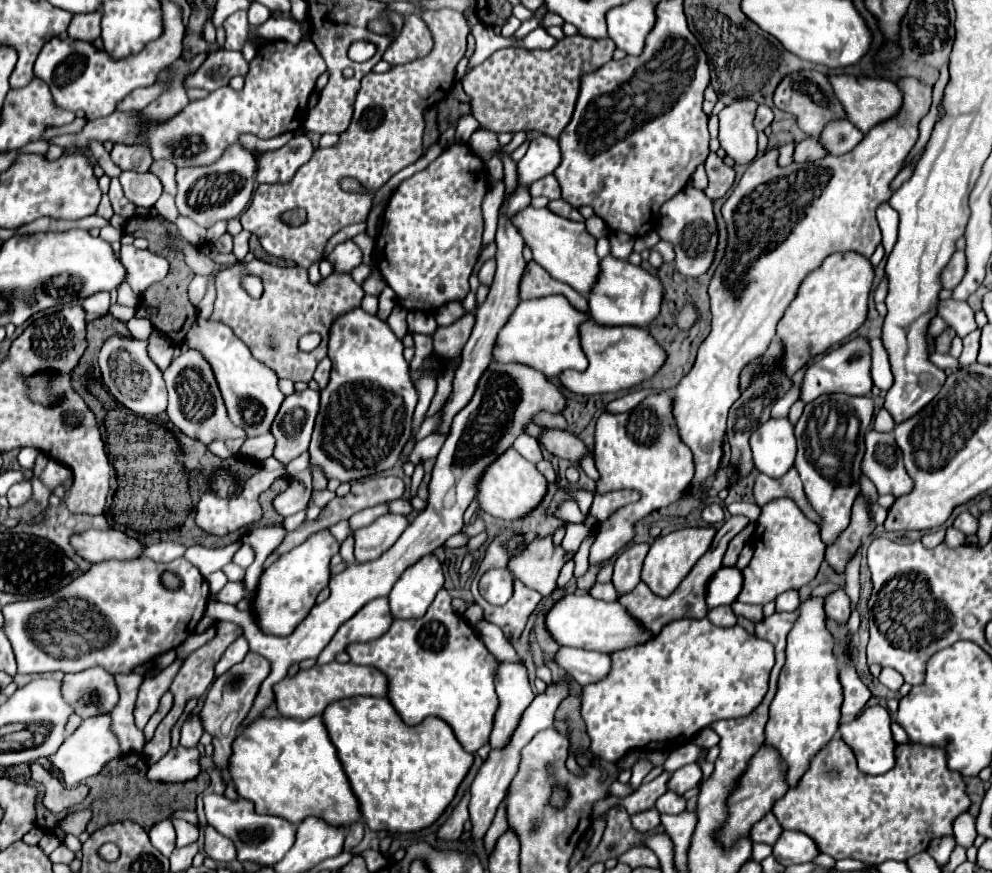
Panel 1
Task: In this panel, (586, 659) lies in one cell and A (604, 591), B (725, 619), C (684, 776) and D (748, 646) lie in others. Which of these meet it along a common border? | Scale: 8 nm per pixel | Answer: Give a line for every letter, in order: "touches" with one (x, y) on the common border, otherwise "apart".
A: apart
B: apart
C: apart
D: touches (605, 674)

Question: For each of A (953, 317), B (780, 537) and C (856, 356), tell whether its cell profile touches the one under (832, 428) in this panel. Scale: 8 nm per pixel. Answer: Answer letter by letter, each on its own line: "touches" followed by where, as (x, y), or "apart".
A: apart
B: touches (820, 534)
C: touches (836, 393)

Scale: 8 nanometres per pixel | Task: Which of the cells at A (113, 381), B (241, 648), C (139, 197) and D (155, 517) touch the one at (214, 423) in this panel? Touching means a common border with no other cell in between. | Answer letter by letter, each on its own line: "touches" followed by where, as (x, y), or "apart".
A: touches (166, 390)
B: apart
C: apart
D: touches (188, 435)

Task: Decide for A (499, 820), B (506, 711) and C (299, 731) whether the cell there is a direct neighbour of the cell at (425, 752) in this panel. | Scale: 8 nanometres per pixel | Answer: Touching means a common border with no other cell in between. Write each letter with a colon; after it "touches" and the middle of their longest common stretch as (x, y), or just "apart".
A: apart
B: apart
C: touches (341, 767)

